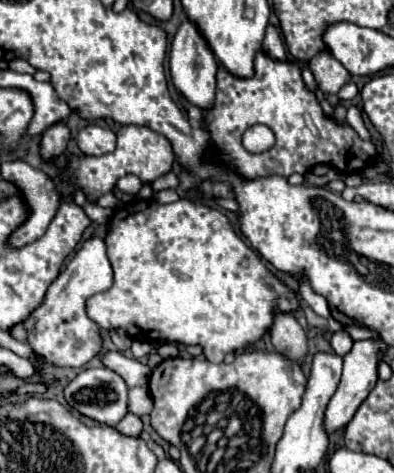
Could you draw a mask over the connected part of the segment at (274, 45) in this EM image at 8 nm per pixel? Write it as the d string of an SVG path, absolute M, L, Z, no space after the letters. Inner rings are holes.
M269 25L267 27L267 33L265 33L265 39L263 39L263 51L275 59L275 61L287 61L287 53L285 53L285 47L283 47L283 41L279 37L279 31Z

